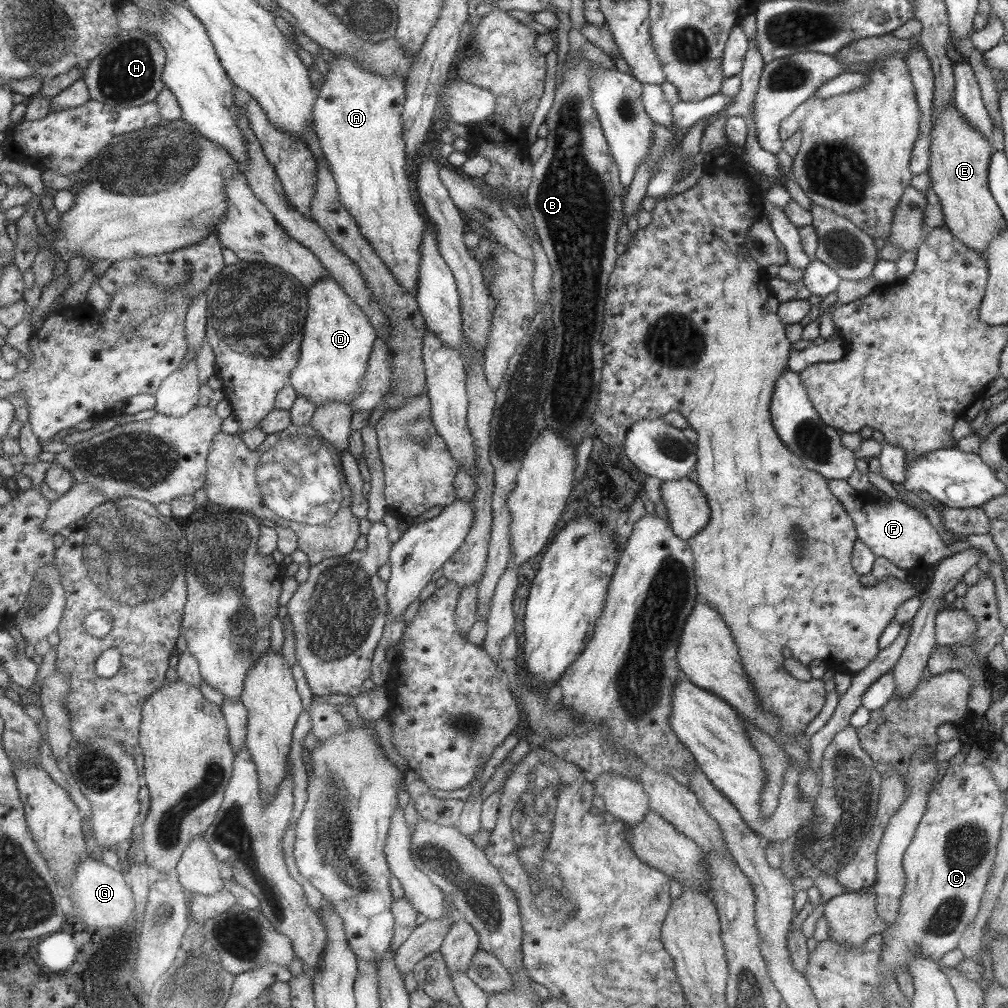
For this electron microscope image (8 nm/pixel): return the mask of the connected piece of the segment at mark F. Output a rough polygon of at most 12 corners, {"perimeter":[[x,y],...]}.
{"perimeter":[[846,480],[829,490],[857,538],[897,568],[933,566],[967,549],[945,544],[901,500],[876,506]]}

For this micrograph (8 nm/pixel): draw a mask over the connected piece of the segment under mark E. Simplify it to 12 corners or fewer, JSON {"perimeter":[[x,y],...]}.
{"perimeter":[[951,100],[931,106],[931,190],[977,254],[1006,226],[992,145]]}

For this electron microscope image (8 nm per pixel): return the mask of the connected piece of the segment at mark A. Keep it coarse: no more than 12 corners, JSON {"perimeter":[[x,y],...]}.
{"perimeter":[[337,53],[313,108],[340,202],[416,294],[405,82]]}

